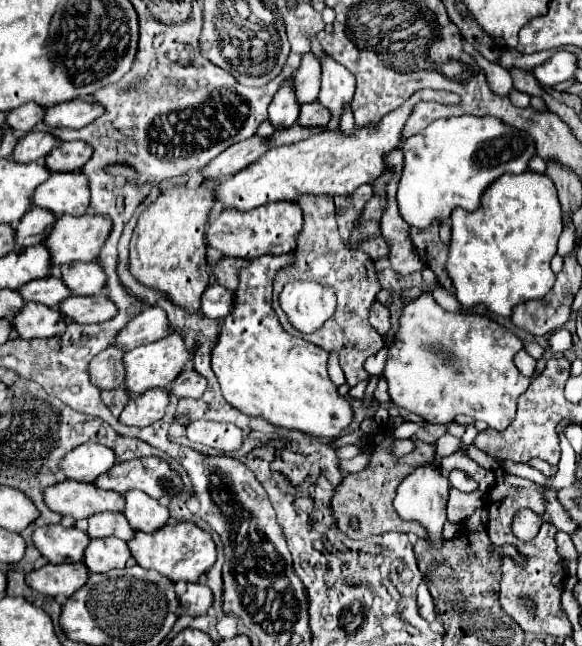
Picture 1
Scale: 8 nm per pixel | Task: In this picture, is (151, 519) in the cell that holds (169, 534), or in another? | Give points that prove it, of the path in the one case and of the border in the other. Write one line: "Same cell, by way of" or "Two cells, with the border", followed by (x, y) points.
Two cells, with the border (136, 531), (145, 531), (146, 533), (151, 533), (157, 531), (160, 527), (167, 525), (171, 521)

